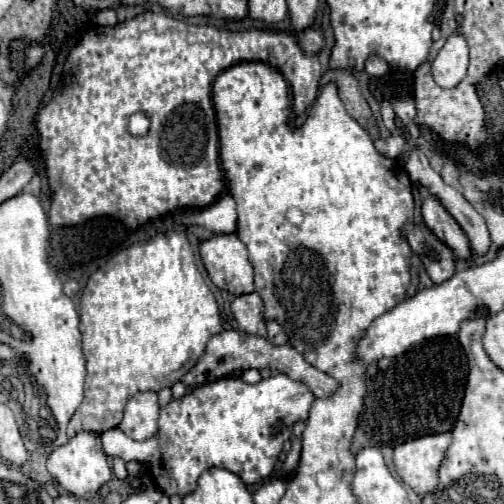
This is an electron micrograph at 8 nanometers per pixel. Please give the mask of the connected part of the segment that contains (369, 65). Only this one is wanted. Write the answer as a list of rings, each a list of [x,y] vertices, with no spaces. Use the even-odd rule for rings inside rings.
[[[370,55],[370,57],[366,59],[366,73],[368,73],[368,75],[380,77],[380,75],[386,75],[388,71],[390,71],[388,63],[382,61],[378,55]]]

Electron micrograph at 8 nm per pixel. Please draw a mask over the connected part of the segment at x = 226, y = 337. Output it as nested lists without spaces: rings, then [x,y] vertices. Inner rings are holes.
[[[222,331],[222,333],[214,335],[208,341],[206,351],[202,353],[202,357],[198,359],[194,369],[190,369],[182,377],[182,381],[192,387],[192,385],[202,385],[202,383],[208,383],[208,381],[214,381],[214,379],[220,379],[220,377],[228,377],[228,375],[234,375],[234,373],[242,373],[246,369],[258,369],[260,371],[264,367],[270,367],[270,369],[280,371],[280,373],[286,373],[294,381],[304,383],[316,397],[328,397],[338,387],[338,383],[332,377],[324,375],[322,371],[318,371],[316,367],[306,363],[304,357],[290,343],[272,345],[264,337],[248,335],[248,333],[242,333],[242,331]]]

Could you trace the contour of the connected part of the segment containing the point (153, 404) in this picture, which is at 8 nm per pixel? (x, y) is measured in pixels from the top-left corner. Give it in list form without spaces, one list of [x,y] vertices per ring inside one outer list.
[[[156,391],[136,393],[126,403],[124,417],[118,429],[138,441],[152,437],[158,429],[158,393]]]

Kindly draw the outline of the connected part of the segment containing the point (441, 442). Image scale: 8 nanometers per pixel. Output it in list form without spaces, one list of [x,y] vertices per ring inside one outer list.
[[[450,431],[440,435],[424,435],[406,441],[394,449],[396,473],[420,497],[434,491],[438,483],[438,467],[450,443]]]

